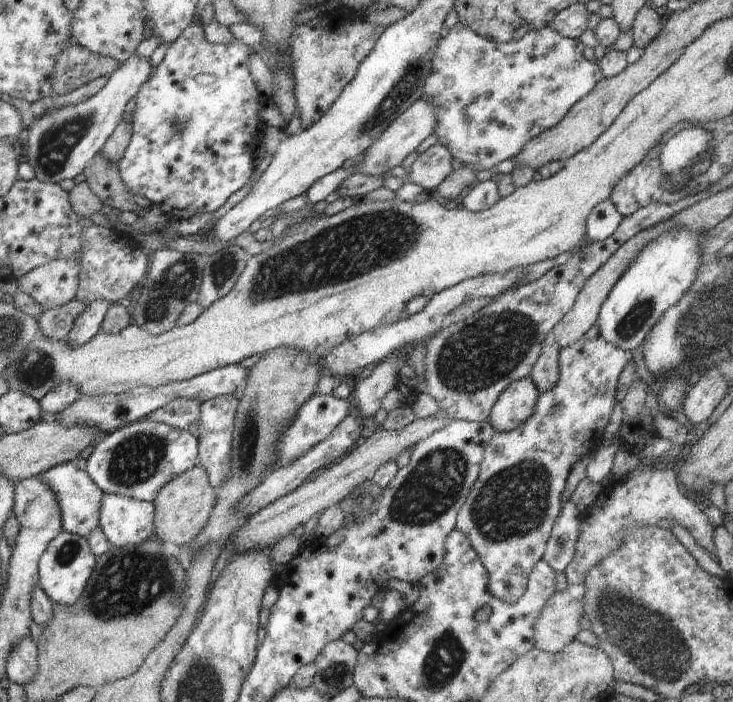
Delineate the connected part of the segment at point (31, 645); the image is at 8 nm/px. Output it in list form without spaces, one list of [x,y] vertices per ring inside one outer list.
[[[30,636],[20,639],[13,645],[6,668],[7,678],[12,683],[24,686],[35,679],[39,669],[37,644]]]

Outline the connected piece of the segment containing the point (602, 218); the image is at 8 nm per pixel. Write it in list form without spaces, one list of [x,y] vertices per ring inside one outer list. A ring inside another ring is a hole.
[[[611,199],[598,203],[586,221],[587,240],[605,241],[616,232],[622,219],[623,216],[618,212]]]

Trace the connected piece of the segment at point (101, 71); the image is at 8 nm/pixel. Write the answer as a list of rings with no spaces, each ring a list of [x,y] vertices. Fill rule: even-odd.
[[[82,45],[66,47],[58,56],[52,79],[55,95],[67,95],[97,78],[110,76],[117,63],[111,56],[90,52]]]

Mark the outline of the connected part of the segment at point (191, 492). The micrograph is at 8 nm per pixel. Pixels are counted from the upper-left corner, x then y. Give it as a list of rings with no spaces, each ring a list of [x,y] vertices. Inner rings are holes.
[[[200,466],[174,477],[159,490],[153,500],[155,504],[154,532],[163,542],[170,542],[176,546],[195,544],[213,513],[217,497],[218,494],[210,484],[206,471]]]

